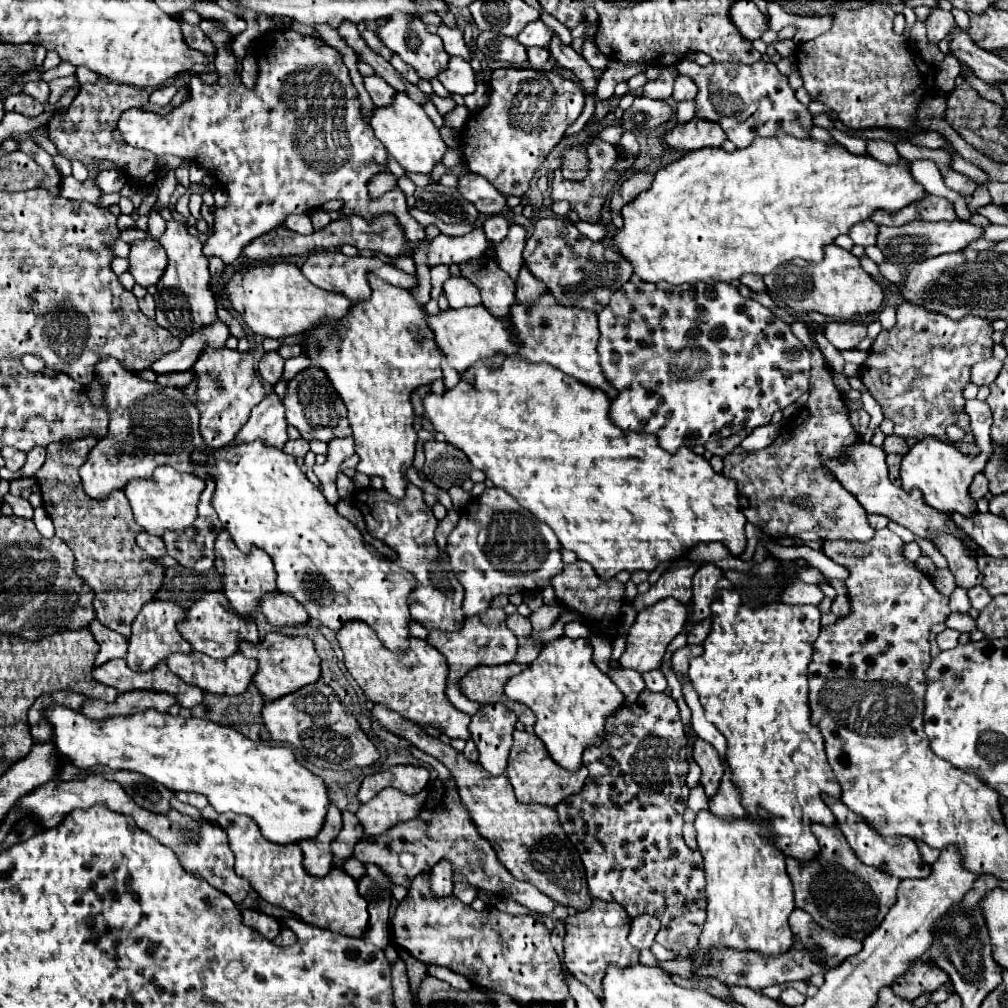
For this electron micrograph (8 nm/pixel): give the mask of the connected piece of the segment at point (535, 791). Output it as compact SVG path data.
M514 731L514 743L510 749L510 757L508 757L508 767L506 767L506 775L516 791L518 801L522 803L542 803L548 807L556 807L564 797L576 793L582 789L586 777L588 777L588 769L580 767L578 771L570 773L564 767L558 767L558 763L554 763L544 747L544 743L534 735L534 733L526 733L526 731Z

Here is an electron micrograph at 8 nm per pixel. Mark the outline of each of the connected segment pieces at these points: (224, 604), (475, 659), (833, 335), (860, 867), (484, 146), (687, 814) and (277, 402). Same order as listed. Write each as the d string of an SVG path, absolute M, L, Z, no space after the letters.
M220 591L202 593L202 597L196 599L192 603L192 607L186 611L186 619L178 621L178 631L192 645L194 651L202 651L214 659L226 659L226 657L234 655L238 651L240 641L256 643L260 639L252 619L230 611L230 605Z
M488 609L482 615L472 615L464 619L464 627L460 627L458 631L446 633L446 631L428 631L426 643L436 647L448 661L448 685L446 685L446 697L448 701L460 709L466 715L474 715L480 705L466 699L460 693L458 681L472 669L478 665L502 665L502 663L510 663L516 655L516 647L518 647L518 637L508 629L506 625L506 613L504 609Z
M828 323L824 327L826 339L836 349L854 349L866 337L866 323Z
M812 822L810 828L820 845L820 853L808 863L802 863L794 857L786 859L786 871L794 885L796 905L798 909L808 911L824 929L862 941L866 935L870 935L870 931L874 931L874 927L878 927L878 923L882 923L894 905L900 879L874 871L874 867L866 867L858 855L854 855L854 849L848 847L837 824Z
M494 69L488 105L470 115L462 129L462 155L472 173L488 179L500 193L522 197L546 155L564 137L584 107L584 91L552 71Z
M700 785L700 787L696 787L696 789L690 791L690 799L688 799L688 803L686 803L683 814L684 821L694 821L696 813L698 813L700 809L706 809L706 807L708 807L708 795L704 793L704 789L702 789L702 785Z
M270 391L250 413L248 423L238 431L234 443L250 443L254 439L262 439L268 445L278 449L288 441L286 435L286 417L284 417L284 401L276 391Z

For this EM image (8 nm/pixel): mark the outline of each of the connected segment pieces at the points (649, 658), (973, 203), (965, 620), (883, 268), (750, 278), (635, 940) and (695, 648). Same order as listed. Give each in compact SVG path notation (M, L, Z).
M662 599L662 601L646 607L646 611L640 611L636 615L634 625L628 631L626 651L620 657L620 665L624 669L634 669L638 673L658 669L664 659L664 651L666 651L668 643L682 631L684 623L686 623L686 607L682 603L678 603L676 599Z
M980 183L968 201L968 209L970 209L970 213L976 213L978 207L984 207L989 203L991 203L991 197L988 195L988 183Z
M950 613L950 617L946 619L946 625L950 629L956 629L960 633L972 633L976 631L976 623L968 613Z
M886 261L886 263L880 265L880 273L882 273L890 283L894 283L894 285L900 285L900 283L904 281L904 273L900 271L900 267L894 265L894 263L890 263L890 261Z
M742 275L740 281L744 285L748 285L752 291L766 291L766 285L762 281L762 275Z
M642 913L638 917L632 917L630 935L628 935L630 945L636 949L650 949L658 929L660 929L660 923L658 923L658 919L654 919L654 915Z
M686 645L678 651L672 653L672 659L670 659L670 667L676 675L686 675L688 673L688 661L692 657L698 657L702 653L702 645Z

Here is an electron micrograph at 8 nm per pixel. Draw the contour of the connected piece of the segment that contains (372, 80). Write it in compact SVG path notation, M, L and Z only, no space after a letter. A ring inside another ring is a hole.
M378 75L364 77L364 87L366 87L366 91L370 93L370 97L372 97L372 101L374 101L376 107L388 105L388 103L392 101L394 93L396 93L396 91L394 91L382 77L378 77Z

